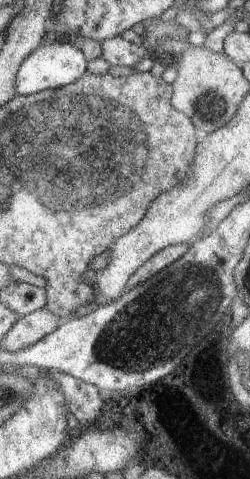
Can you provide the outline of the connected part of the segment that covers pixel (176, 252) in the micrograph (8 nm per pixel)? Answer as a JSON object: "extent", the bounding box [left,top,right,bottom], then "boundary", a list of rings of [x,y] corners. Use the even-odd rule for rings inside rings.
{"extent":[126,244,188,289],"boundary":[[[181,244],[162,249],[162,251],[156,253],[153,257],[150,257],[150,259],[148,259],[148,261],[146,261],[146,263],[128,279],[126,289],[133,289],[138,285],[145,283],[148,279],[155,277],[160,271],[163,271],[166,267],[172,265],[174,261],[178,261],[178,259],[180,259],[184,253],[187,253],[187,251],[188,245]]]}

